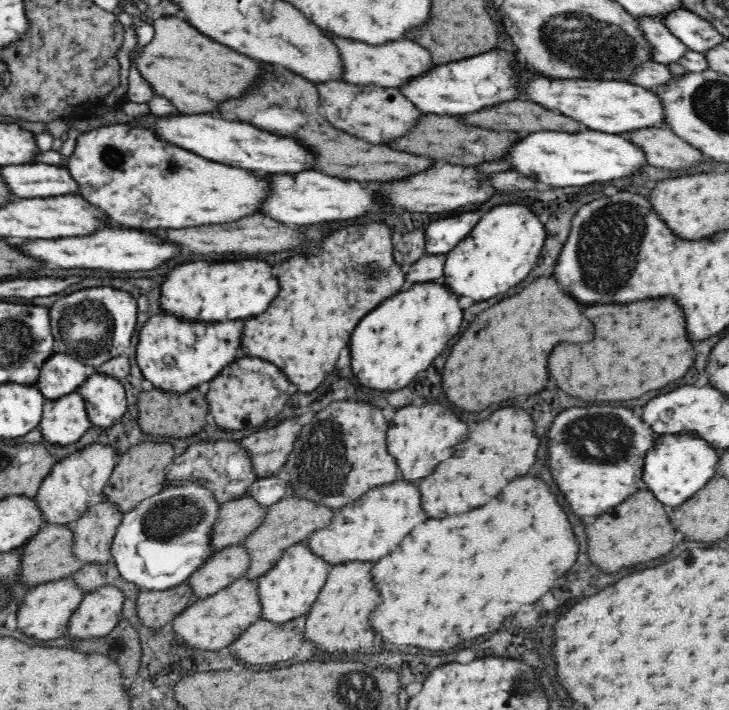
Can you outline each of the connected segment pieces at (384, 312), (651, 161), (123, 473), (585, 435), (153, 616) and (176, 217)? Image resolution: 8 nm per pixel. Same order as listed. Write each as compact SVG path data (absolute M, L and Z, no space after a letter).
M436 282L414 284L410 290L384 300L384 304L360 320L350 338L352 370L360 384L368 388L400 390L444 352L450 340L458 336L460 326L462 308L456 296L448 292L448 286Z
M656 126L638 128L627 133L629 138L632 136L632 140L636 140L636 144L644 144L644 152L648 152L646 162L649 165L678 170L690 168L696 162L704 160L704 154L700 150L686 144L672 129Z
M138 442L119 457L120 461L113 468L103 494L106 500L116 504L120 511L127 513L142 500L150 498L162 490L166 482L167 468L175 457L174 448L167 442Z
M612 406L568 408L556 416L548 438L550 472L574 514L604 514L630 494L644 490L640 472L646 452L654 446L654 432L632 410Z
M182 584L164 592L142 592L137 600L136 610L144 626L156 628L156 626L170 624L184 608L190 606L194 596Z
M127 123L107 125L81 133L76 146L65 164L72 179L78 183L79 194L84 200L92 200L96 208L104 208L114 222L136 228L186 228L200 224L234 222L242 216L258 212L262 200L266 200L266 180L258 178L250 170L236 170L173 146L156 136L151 128L130 127Z

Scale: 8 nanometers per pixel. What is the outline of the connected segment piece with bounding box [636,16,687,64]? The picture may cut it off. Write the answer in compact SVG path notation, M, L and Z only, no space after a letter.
M640 16L639 28L643 32L644 39L651 48L651 60L660 64L678 62L687 48L676 35L668 31L668 27L660 23L660 20L651 16Z

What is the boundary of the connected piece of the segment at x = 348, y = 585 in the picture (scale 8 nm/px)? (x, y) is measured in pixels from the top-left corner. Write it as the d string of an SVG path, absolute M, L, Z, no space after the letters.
M340 564L332 566L324 588L317 596L318 600L312 604L307 612L306 638L318 644L322 650L360 650L374 644L372 628L368 628L370 614L380 604L380 596L372 592L372 584L368 584L368 572L372 572L372 564Z

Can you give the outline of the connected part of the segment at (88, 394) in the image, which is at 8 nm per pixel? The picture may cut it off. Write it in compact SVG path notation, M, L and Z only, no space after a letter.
M104 373L86 378L78 388L86 403L92 424L110 428L118 424L127 411L125 386Z

